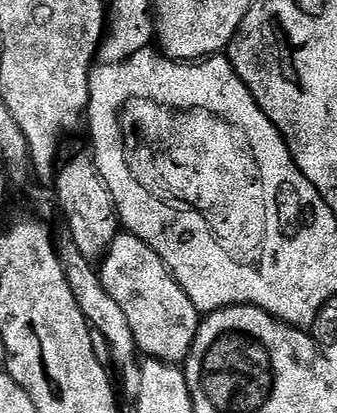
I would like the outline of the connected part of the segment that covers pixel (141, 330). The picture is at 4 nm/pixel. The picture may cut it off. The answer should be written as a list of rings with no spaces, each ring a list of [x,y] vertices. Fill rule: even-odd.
[[[120,232],[112,240],[106,257],[101,259],[100,277],[108,296],[120,304],[120,312],[124,312],[128,328],[132,328],[139,351],[146,358],[159,358],[161,362],[185,363],[198,335],[200,315],[184,288],[170,275],[164,260],[144,240]]]

